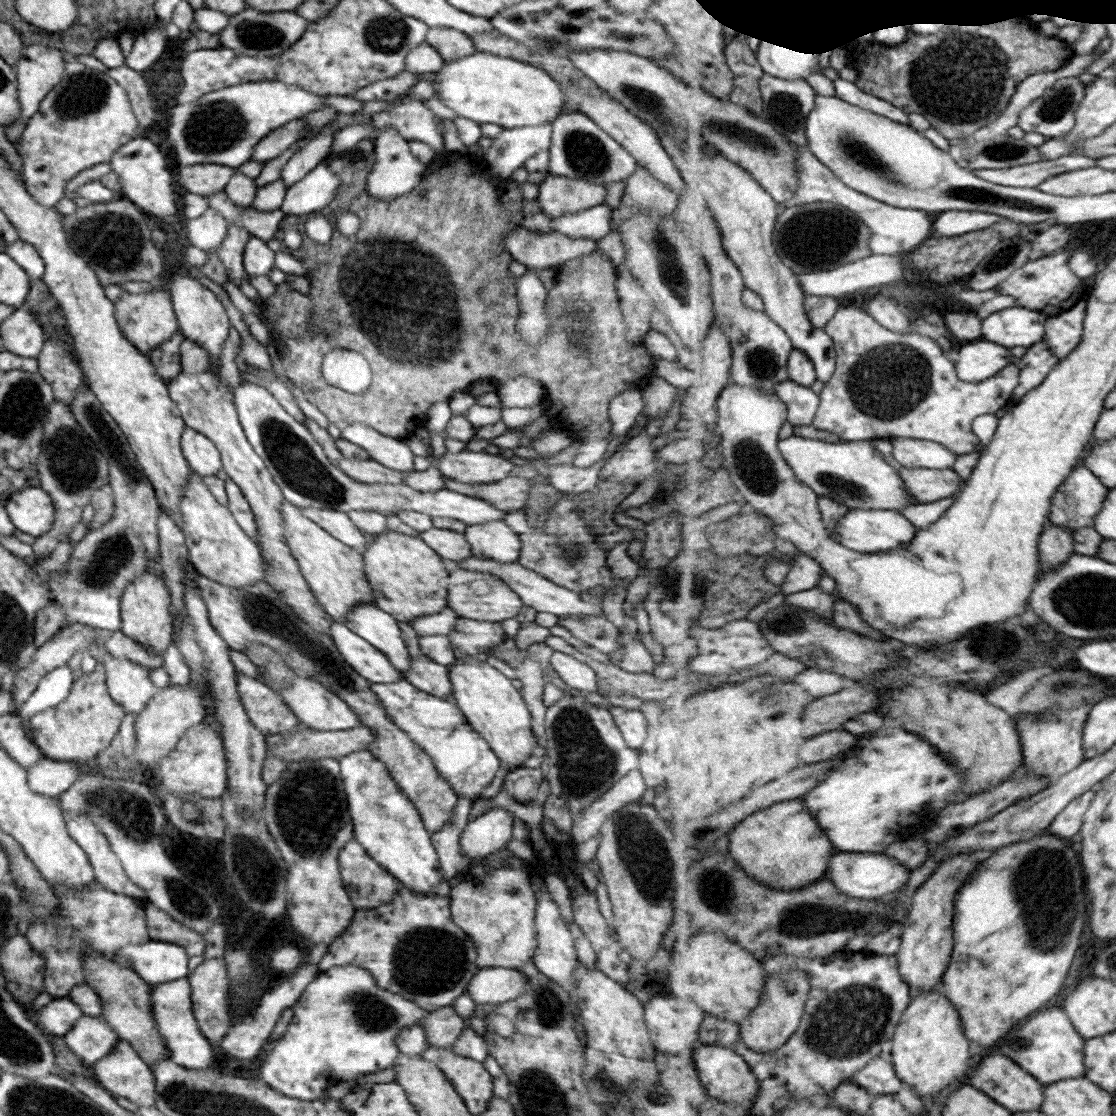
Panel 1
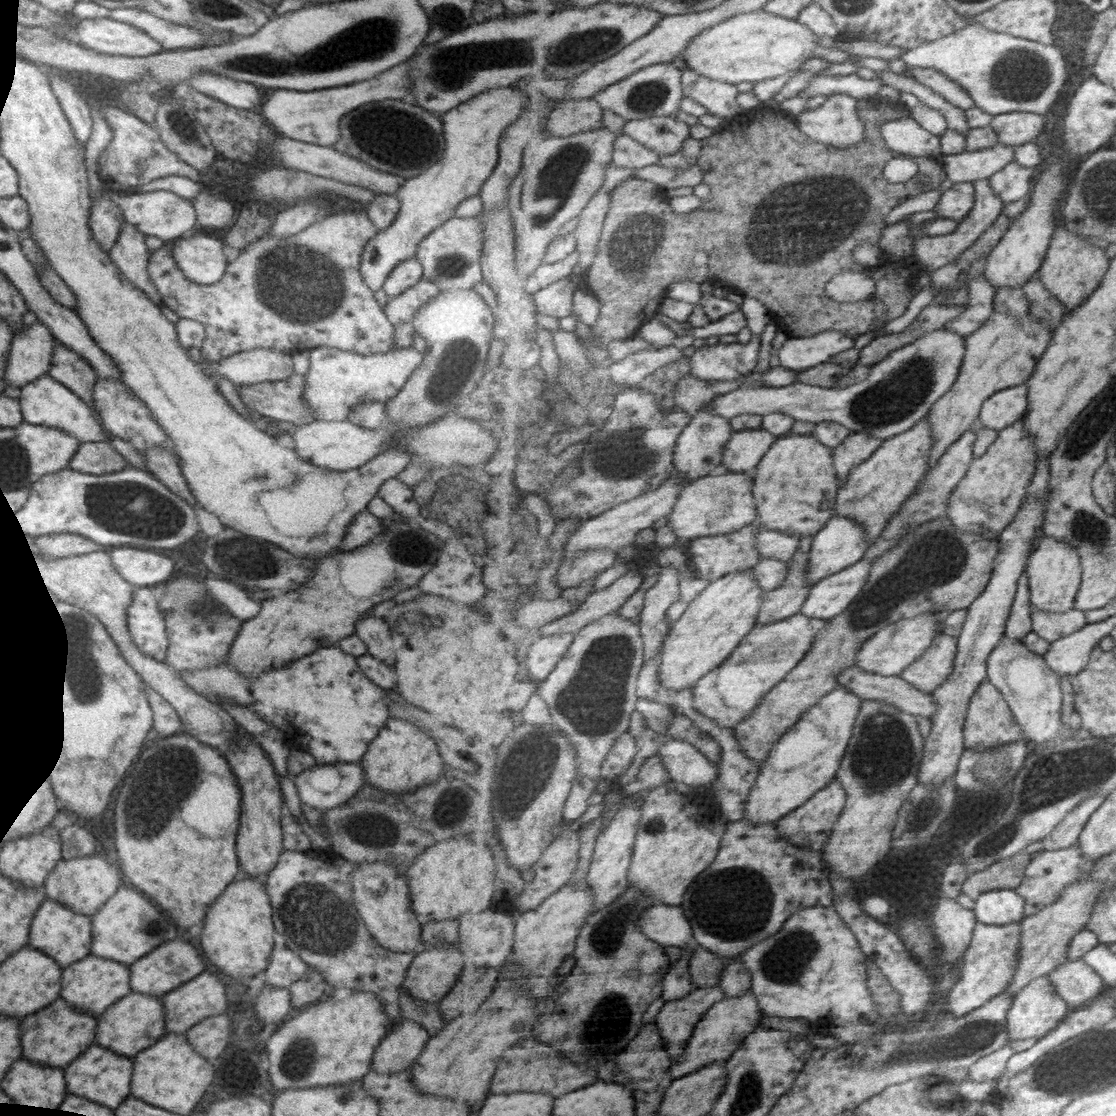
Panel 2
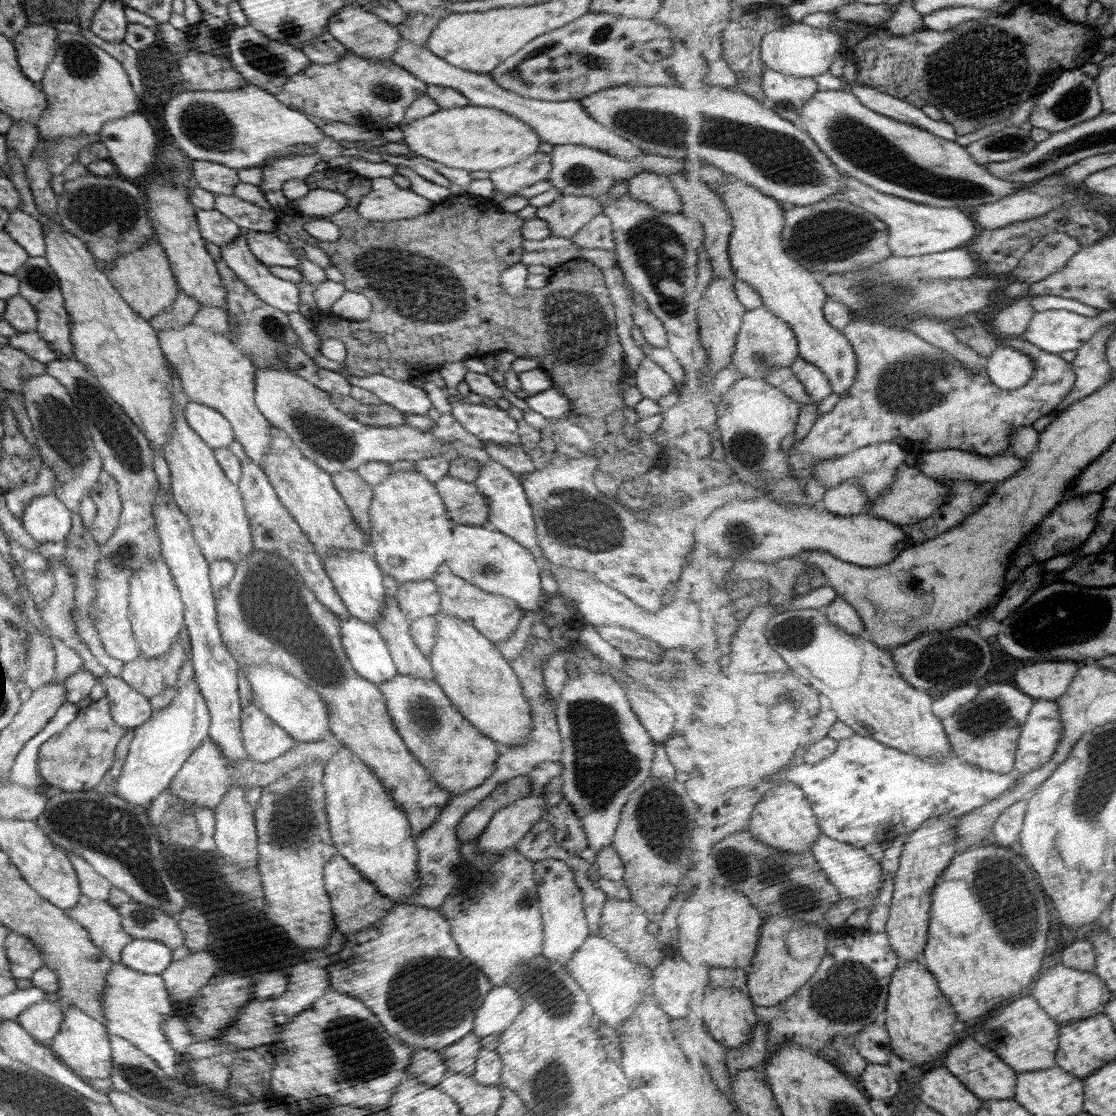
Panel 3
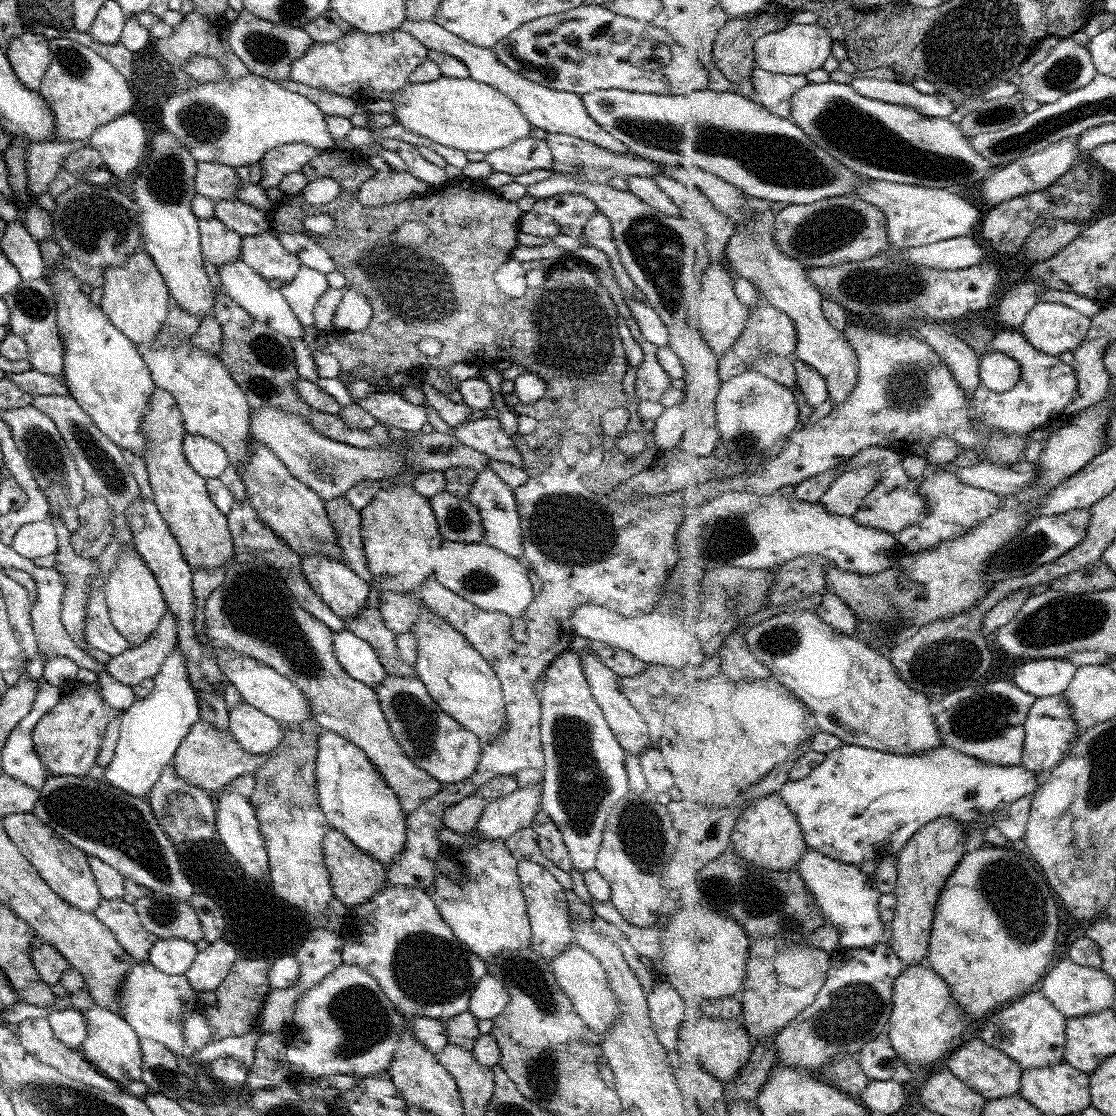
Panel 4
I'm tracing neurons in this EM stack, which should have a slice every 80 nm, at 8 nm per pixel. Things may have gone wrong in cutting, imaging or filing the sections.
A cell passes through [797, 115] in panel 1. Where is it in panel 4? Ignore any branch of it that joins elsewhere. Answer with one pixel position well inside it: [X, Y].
[775, 93]

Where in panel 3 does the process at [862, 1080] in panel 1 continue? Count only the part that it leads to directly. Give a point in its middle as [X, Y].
[874, 1046]

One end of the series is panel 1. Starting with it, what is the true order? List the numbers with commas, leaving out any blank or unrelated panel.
1, 2, 3, 4

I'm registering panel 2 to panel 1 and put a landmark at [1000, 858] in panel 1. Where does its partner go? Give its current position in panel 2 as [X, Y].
[217, 759]

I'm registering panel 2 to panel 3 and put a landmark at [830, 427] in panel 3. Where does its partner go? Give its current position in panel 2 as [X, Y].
[379, 331]

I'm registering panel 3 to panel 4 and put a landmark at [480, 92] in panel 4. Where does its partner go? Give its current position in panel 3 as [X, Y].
[481, 117]

